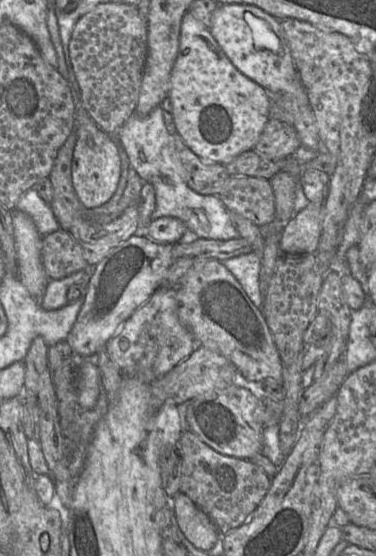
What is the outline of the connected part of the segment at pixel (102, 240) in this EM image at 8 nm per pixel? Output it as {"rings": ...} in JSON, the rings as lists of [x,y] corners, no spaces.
{"rings":[[[73,131],[58,151],[52,171],[49,175],[53,187],[53,198],[50,203],[54,215],[62,230],[67,231],[80,244],[83,255],[90,266],[97,265],[112,249],[139,233],[138,204],[127,207],[113,221],[100,224],[84,218],[86,208],[79,200],[72,184],[72,161],[77,136]]]}

